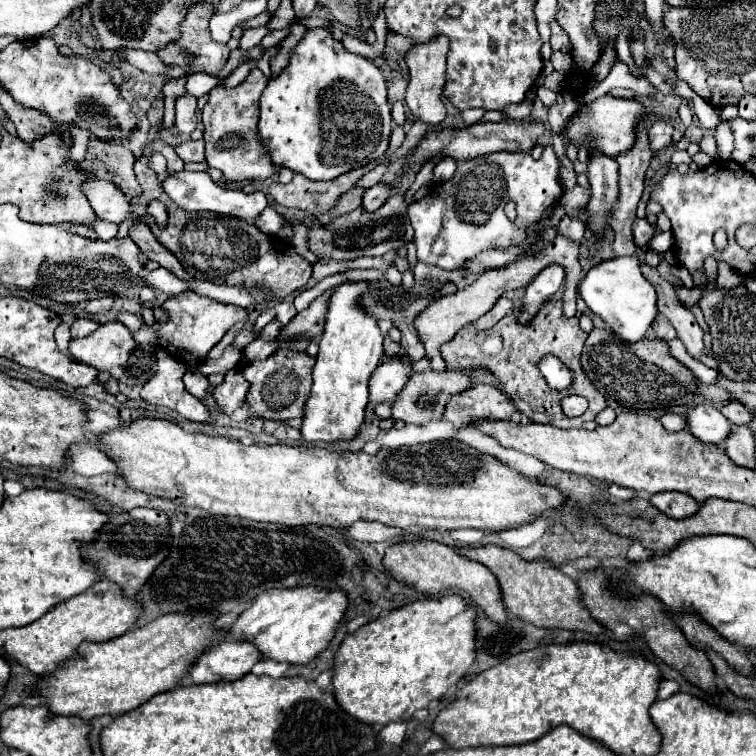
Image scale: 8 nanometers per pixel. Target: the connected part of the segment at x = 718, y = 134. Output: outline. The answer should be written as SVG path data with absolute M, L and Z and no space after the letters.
M719 122L717 130L715 130L715 138L717 138L717 144L719 144L719 156L729 160L731 150L733 150L733 134L731 134L727 122Z

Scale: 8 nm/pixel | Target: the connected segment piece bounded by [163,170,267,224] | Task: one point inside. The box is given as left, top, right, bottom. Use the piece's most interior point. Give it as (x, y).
(191, 190)

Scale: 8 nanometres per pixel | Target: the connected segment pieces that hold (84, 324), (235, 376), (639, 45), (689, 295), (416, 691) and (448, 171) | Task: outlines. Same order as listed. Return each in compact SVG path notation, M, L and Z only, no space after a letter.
M75 318L75 322L71 324L71 336L73 338L89 336L97 326L99 326L97 320L91 320L91 318Z
M239 368L229 370L225 374L223 384L213 388L213 398L215 398L217 410L225 412L225 414L233 414L237 408L243 406L247 390L249 390L249 384L245 382L241 370Z
M637 36L631 42L631 54L633 54L637 66L643 66L645 64L645 44L643 44L643 38L641 36Z
M697 284L693 288L685 288L685 286L677 288L677 296L685 306L693 306L699 300L701 292L703 292L703 286L697 286Z
M445 594L439 600L417 600L403 608L391 610L387 616L381 616L353 634L349 634L341 648L335 654L335 698L341 708L357 720L367 724L385 726L389 722L411 720L413 714L421 708L427 708L431 700L439 700L445 692L457 684L465 672L475 662L475 626L477 610L467 606L459 594Z
M445 156L443 160L439 160L439 164L435 166L435 182L447 182L453 172L457 168L457 160L451 156Z

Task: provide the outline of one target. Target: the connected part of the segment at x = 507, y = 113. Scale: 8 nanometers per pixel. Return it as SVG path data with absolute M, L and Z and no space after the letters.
M525 99L519 104L510 104L506 106L503 110L504 118L514 121L524 121L527 120L530 116L530 112L533 107L533 102Z

